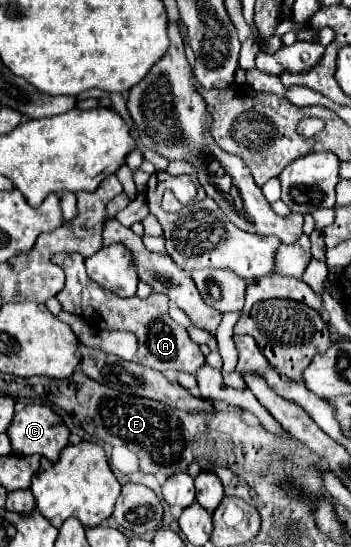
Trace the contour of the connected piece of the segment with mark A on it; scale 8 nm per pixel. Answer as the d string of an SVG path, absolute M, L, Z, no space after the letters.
M78 253L72 255L56 255L54 261L64 269L66 273L66 285L64 289L56 295L62 309L70 311L88 323L92 323L98 329L108 329L108 331L130 331L138 337L138 363L150 369L156 369L160 373L170 373L170 371L186 371L186 373L196 373L200 367L206 365L206 357L200 351L200 345L194 343L184 327L180 327L170 315L168 315L168 303L170 299L162 293L152 293L146 299L140 297L118 297L112 291L100 287L96 281L92 281L86 275L84 269L84 257Z

